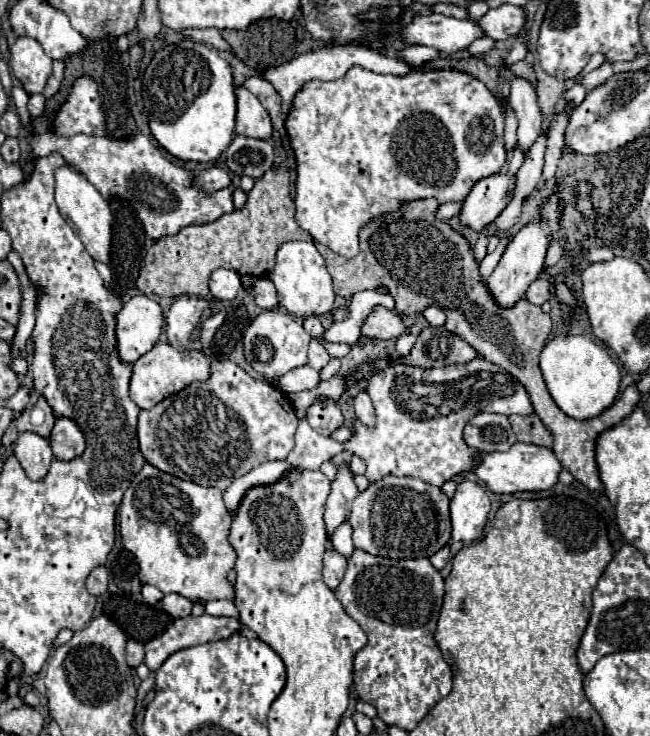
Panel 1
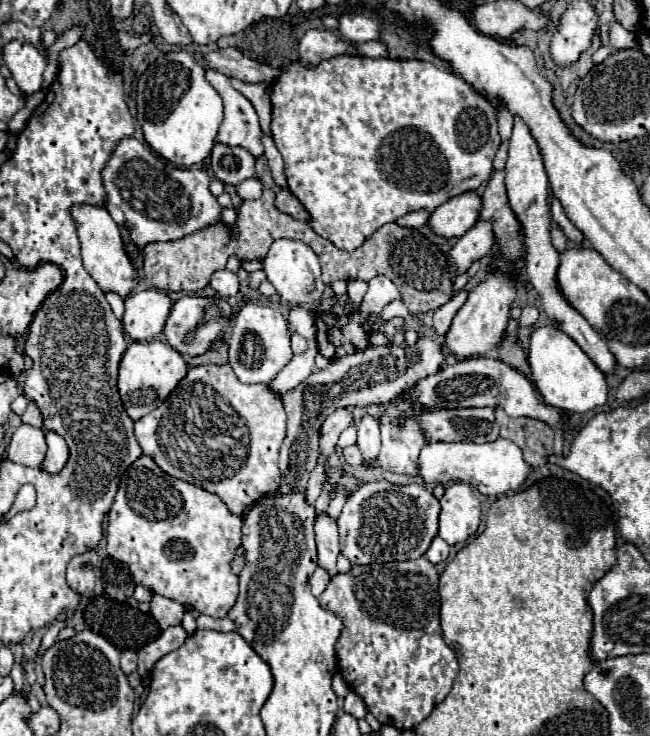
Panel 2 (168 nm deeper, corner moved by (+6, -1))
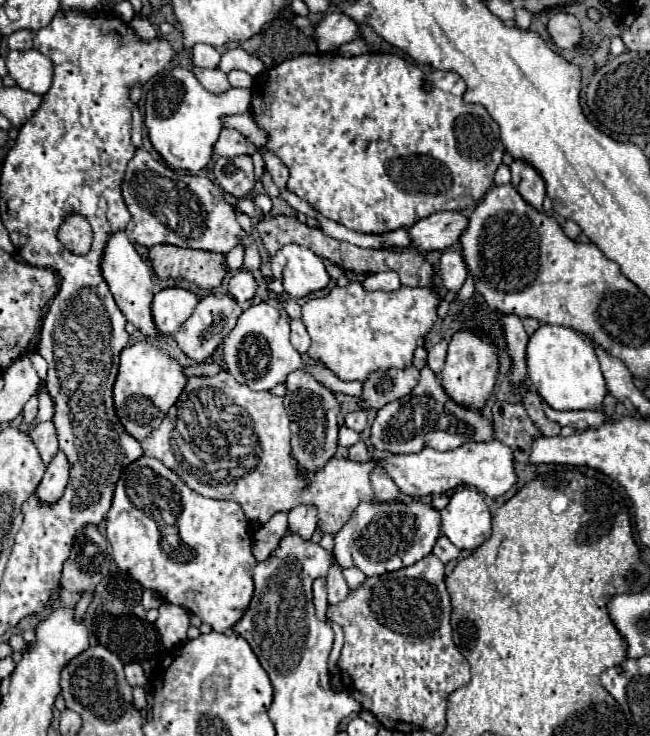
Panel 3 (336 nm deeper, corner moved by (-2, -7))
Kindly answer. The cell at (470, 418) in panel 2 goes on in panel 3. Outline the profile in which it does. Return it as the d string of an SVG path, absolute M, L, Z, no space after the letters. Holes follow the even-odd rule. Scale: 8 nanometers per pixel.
M428 366L422 370L420 380L410 394L388 402L378 410L370 430L372 446L378 452L392 454L414 454L426 446L434 450L454 450L466 442L486 442L490 438L494 438L492 424L482 416L482 412L474 412L452 402Z

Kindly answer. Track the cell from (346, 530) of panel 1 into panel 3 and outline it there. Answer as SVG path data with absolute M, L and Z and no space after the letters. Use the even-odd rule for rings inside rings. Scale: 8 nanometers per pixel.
M344 568L344 570L342 570L342 574L344 574L344 578L346 578L346 582L348 582L350 590L358 588L358 586L360 586L360 584L364 584L364 580L366 580L366 576L364 576L358 568Z

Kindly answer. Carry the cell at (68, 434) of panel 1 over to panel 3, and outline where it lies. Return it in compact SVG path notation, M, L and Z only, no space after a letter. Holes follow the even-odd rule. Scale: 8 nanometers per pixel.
M58 452L54 456L54 460L48 464L46 474L44 474L44 478L36 490L42 506L52 506L58 502L58 498L62 496L62 492L68 484L68 474L70 474L68 460L66 460L64 452Z

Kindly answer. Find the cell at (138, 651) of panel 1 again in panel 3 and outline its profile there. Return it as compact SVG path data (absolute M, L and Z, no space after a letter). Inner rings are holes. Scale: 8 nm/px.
M126 664L124 668L126 672L126 682L134 688L134 686L142 686L142 688L148 688L148 680L146 680L146 674L142 670L140 664Z

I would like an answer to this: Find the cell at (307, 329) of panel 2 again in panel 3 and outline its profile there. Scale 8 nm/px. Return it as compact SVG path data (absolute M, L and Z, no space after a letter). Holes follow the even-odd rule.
M276 298L278 302L280 302L280 306L284 308L284 312L290 316L290 318L300 318L302 314L300 314L300 304L296 302L296 300L292 300L292 298L288 298L288 300L280 300L280 298Z

